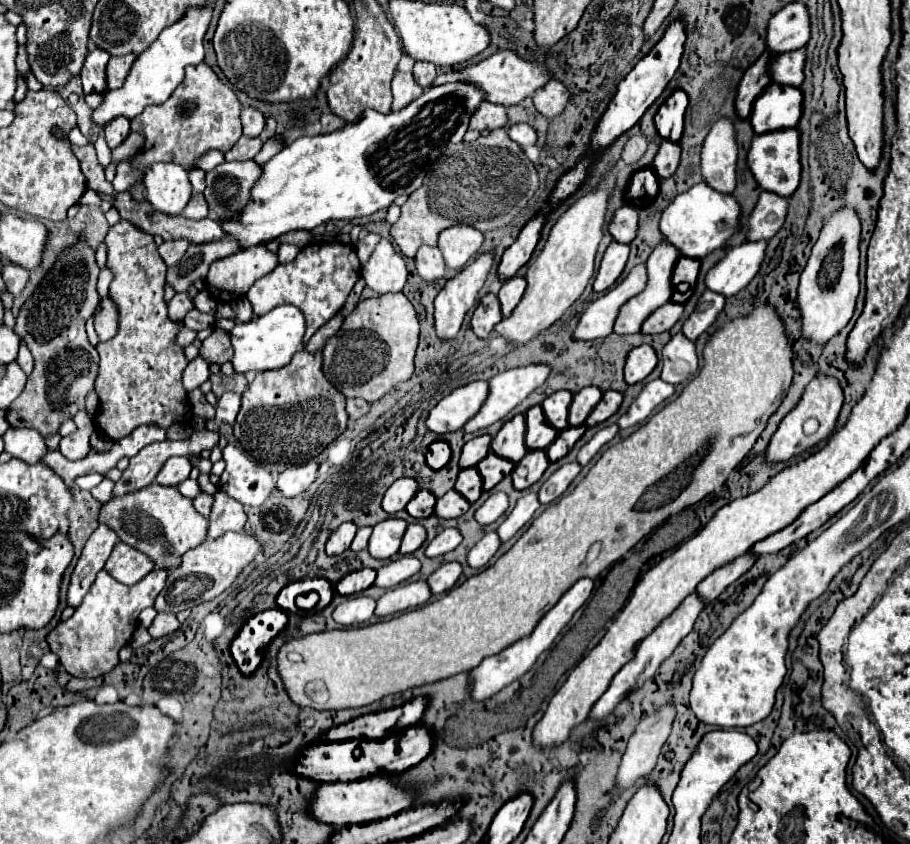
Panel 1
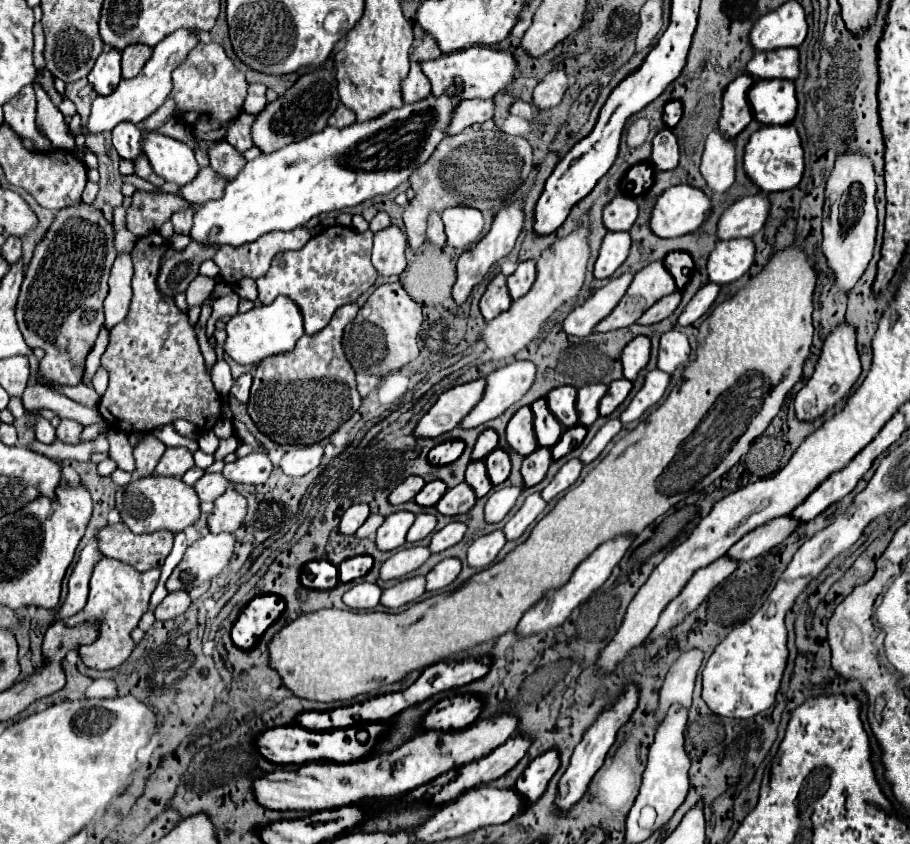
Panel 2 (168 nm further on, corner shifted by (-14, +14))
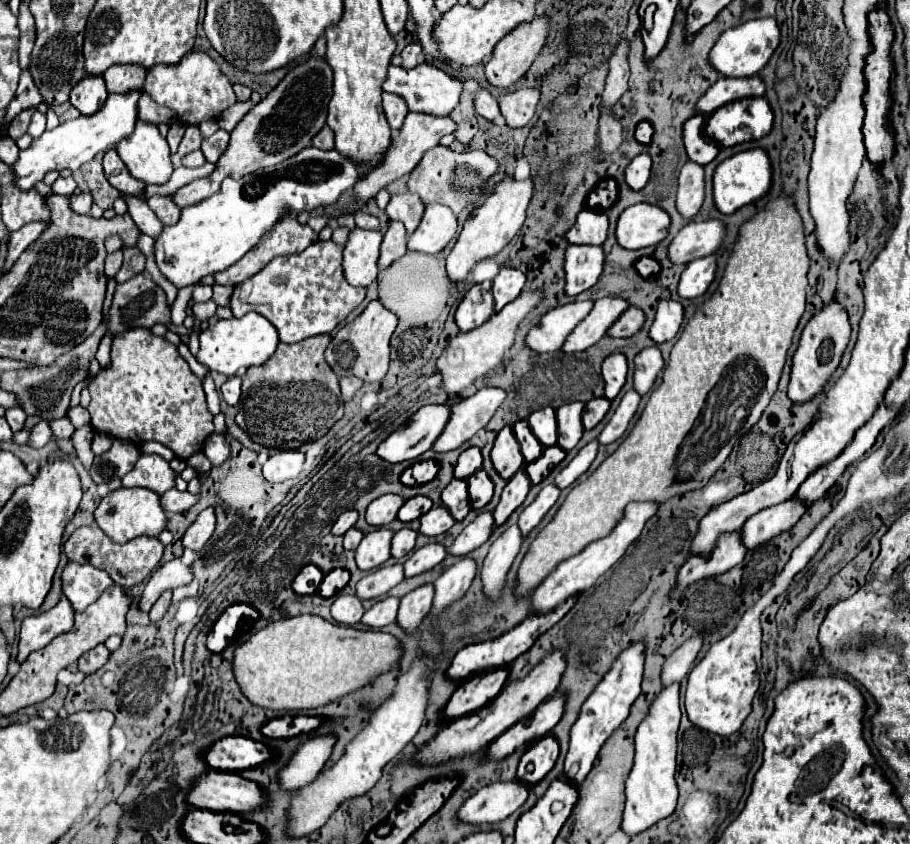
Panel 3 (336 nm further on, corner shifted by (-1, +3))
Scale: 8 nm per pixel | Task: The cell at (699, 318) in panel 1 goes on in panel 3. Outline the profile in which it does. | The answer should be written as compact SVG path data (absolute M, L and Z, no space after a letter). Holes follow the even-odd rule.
M661 301L657 307L657 315L655 321L649 329L649 337L655 343L663 343L669 341L677 335L681 323L683 323L683 307L677 301Z

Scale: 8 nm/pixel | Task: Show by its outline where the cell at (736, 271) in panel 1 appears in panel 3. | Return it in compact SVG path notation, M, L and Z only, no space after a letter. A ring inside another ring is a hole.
M707 255L701 259L691 261L685 271L681 273L679 281L679 295L685 299L695 299L707 291L707 287L713 283L717 273L717 257Z

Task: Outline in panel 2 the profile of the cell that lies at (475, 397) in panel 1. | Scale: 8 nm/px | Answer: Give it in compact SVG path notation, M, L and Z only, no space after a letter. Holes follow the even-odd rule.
M474 380L462 386L454 386L440 394L436 404L420 418L414 428L416 438L436 438L456 428L462 418L482 400L486 380Z

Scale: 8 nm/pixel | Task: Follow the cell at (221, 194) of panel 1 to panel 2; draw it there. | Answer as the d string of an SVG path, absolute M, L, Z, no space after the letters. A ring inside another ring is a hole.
M226 140L210 144L208 156L210 156L210 168L214 168L226 180L236 178L236 174L246 164L246 160L240 156L240 152L234 146L230 146Z

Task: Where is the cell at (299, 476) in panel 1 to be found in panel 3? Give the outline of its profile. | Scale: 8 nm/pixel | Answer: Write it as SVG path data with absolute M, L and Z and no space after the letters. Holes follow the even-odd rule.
M273 449L269 459L263 463L263 477L273 483L299 477L303 469L305 453L303 451L277 451Z

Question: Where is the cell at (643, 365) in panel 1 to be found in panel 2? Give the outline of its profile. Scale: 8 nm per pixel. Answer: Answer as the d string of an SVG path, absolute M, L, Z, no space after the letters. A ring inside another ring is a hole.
M636 336L632 342L628 342L622 352L624 378L634 382L638 372L648 364L648 358L650 358L650 340L646 336Z

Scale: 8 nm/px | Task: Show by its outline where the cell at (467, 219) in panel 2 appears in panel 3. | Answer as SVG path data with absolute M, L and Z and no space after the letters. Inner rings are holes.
M441 203L425 207L421 225L415 235L409 235L407 249L421 253L441 253L453 237L457 237L459 225L453 211Z

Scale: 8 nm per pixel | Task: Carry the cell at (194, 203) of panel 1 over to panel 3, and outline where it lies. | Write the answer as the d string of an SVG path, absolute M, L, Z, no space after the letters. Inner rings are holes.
M311 57L305 63L299 63L295 69L291 69L287 73L287 77L265 99L261 99L243 117L243 121L231 131L229 147L221 155L217 169L209 177L195 179L189 185L181 187L173 195L173 203L181 209L195 205L201 199L207 199L215 191L219 191L221 181L227 175L239 179L257 169L279 165L285 159L289 159L291 155L299 153L303 147L311 145L313 135L317 135L317 131L325 125L325 119L327 119L327 105L331 99L331 83L333 83L333 73L325 59Z

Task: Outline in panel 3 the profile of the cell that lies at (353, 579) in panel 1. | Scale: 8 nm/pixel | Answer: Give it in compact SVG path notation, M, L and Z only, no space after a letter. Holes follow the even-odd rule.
M333 569L331 573L325 575L321 589L319 589L319 595L323 595L323 597L337 595L349 583L349 579L351 579L351 575L347 569Z

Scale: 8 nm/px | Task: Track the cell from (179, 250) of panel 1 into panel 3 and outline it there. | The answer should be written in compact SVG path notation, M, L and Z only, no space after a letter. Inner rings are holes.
M151 197L149 201L149 207L155 211L155 215L159 217L159 221L163 225L175 225L179 221L179 215L181 215L181 209L177 209L173 203L171 203L171 197Z

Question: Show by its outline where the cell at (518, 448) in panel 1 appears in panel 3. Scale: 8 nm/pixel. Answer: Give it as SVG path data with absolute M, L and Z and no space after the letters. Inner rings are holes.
M503 427L499 431L491 451L491 461L503 479L511 479L525 465L525 459L519 451L519 443L511 427Z

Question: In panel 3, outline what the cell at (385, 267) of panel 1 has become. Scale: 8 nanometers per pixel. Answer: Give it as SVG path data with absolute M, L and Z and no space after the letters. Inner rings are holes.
M355 227L349 235L349 241L343 251L343 269L345 279L355 287L371 285L377 275L379 249L383 243L383 235L379 231L363 231Z

